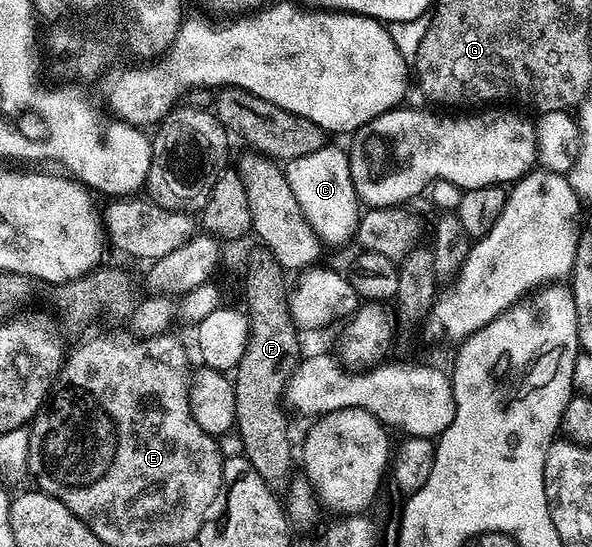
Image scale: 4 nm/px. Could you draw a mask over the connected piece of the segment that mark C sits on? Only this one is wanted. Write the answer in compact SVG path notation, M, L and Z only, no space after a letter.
M328 146L317 150L313 154L309 154L305 158L297 158L290 161L286 165L285 171L287 181L293 190L293 194L297 194L297 202L301 206L301 210L305 214L305 218L309 222L309 226L318 234L320 241L324 245L327 244L347 244L356 239L359 231L359 217L361 215L361 201L357 190L353 186L353 174L351 167L347 161L348 153L343 152L334 146Z

